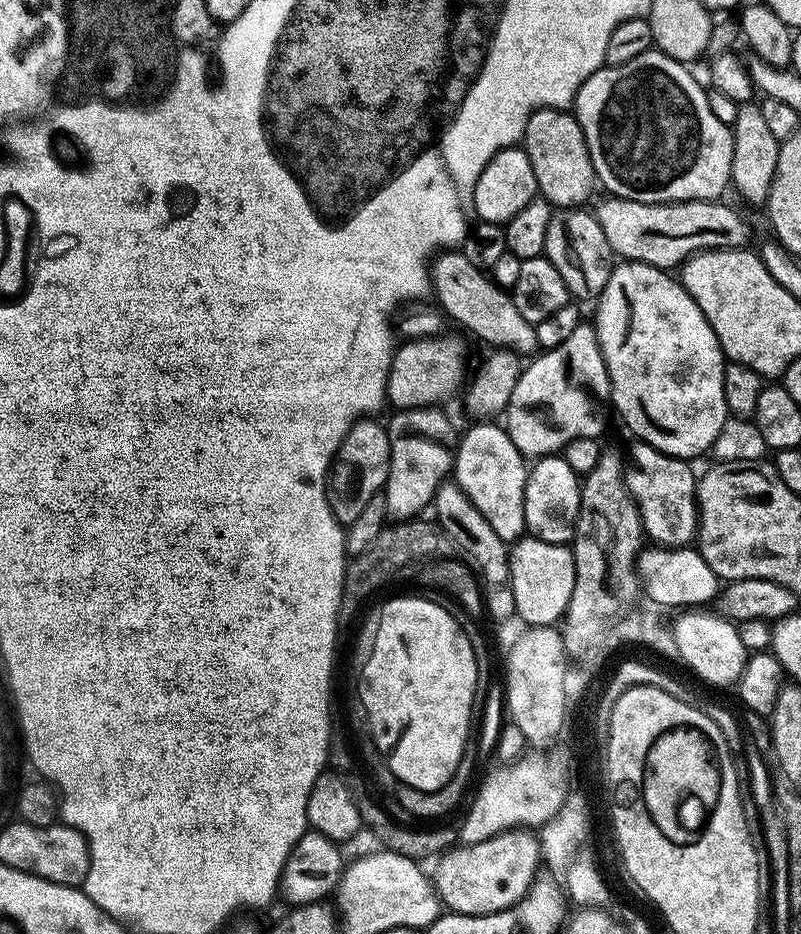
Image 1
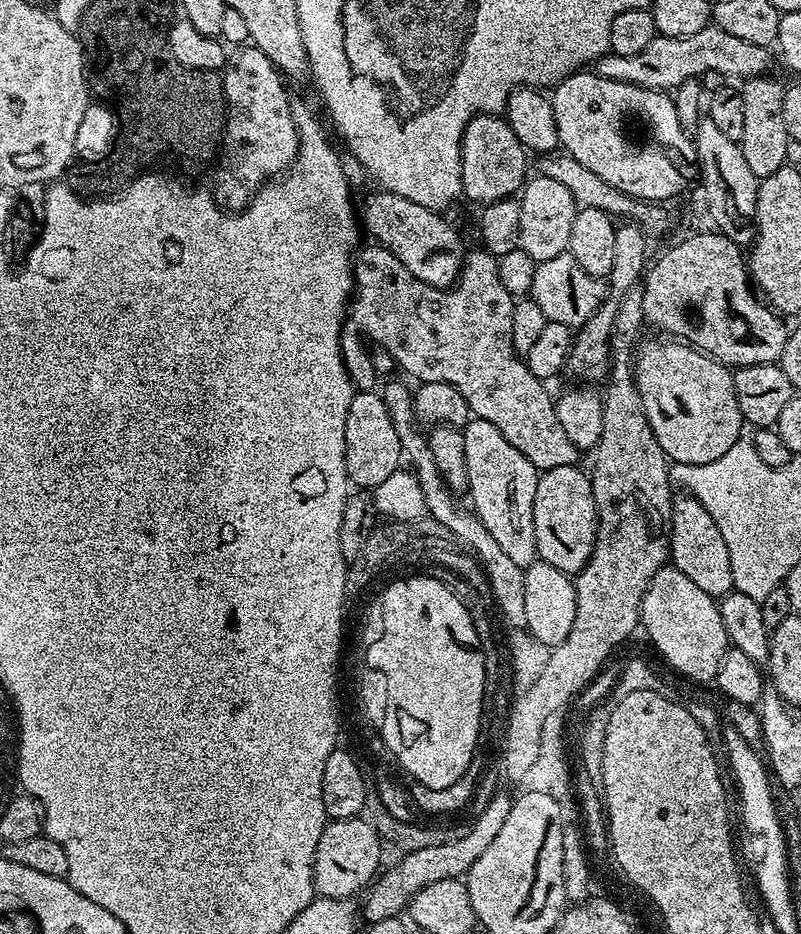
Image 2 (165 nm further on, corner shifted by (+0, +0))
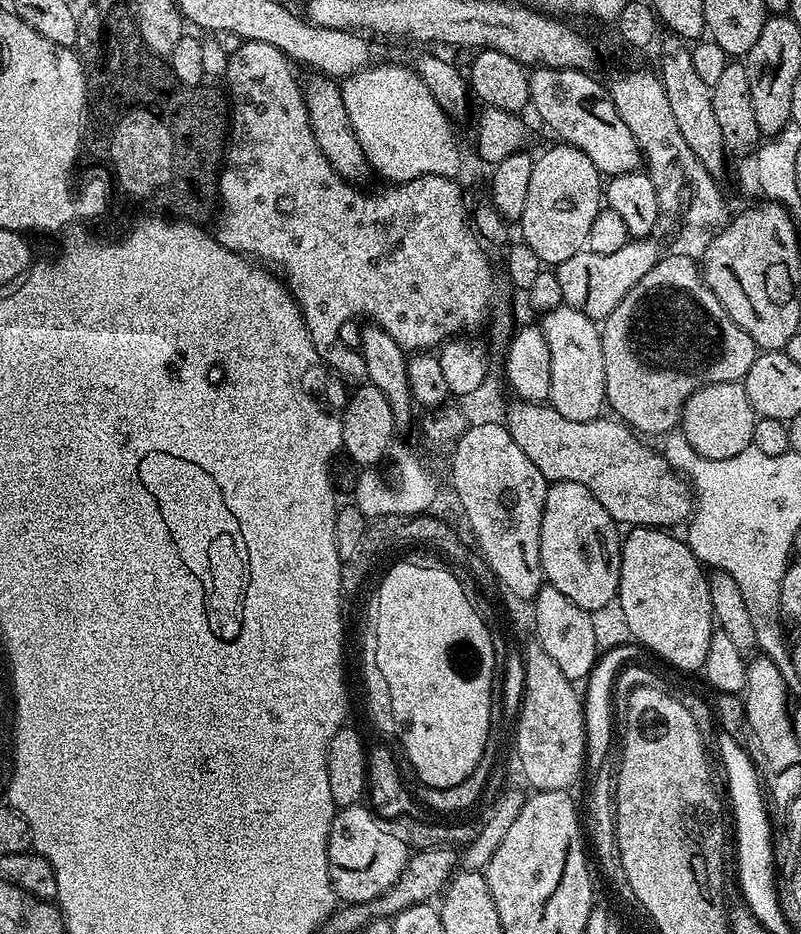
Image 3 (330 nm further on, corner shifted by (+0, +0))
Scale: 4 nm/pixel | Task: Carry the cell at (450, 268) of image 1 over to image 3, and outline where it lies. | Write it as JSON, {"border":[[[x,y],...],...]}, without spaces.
{"border":[[[312,74],[312,77],[302,84],[304,90],[304,105],[310,118],[310,126],[314,130],[314,138],[318,148],[334,166],[334,170],[343,180],[364,182],[370,169],[370,161],[366,155],[365,145],[360,143],[355,126],[350,122],[350,114],[346,110],[346,102],[341,85],[331,76]]]}

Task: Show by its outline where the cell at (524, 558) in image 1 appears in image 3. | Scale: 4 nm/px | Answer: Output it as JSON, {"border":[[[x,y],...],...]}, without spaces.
{"border":[[[545,583],[538,590],[534,601],[536,607],[536,636],[535,639],[554,658],[558,670],[566,674],[566,678],[573,682],[583,681],[589,677],[592,668],[598,659],[596,652],[596,624],[593,613],[584,612],[562,590],[558,590],[553,584]]]}

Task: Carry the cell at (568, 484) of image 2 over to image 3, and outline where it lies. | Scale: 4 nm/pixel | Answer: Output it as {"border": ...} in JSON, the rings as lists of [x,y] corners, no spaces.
{"border":[[[578,482],[549,483],[546,502],[542,510],[542,526],[540,527],[540,561],[542,562],[544,579],[547,583],[553,584],[558,590],[562,590],[562,594],[566,594],[566,598],[570,598],[570,602],[574,602],[584,612],[599,613],[599,608],[604,608],[611,600],[613,603],[617,599],[620,591],[620,546],[622,536],[621,533],[618,534],[616,531],[618,531],[616,521],[610,518],[610,514],[606,514],[606,510],[602,510],[602,502],[598,502],[598,498],[594,498],[594,494],[590,494],[590,490],[586,490],[586,486],[582,486]]]}

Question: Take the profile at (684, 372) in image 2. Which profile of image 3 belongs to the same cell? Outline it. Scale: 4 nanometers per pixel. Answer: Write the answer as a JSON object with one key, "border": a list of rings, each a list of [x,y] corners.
{"border":[[[743,383],[707,384],[685,402],[679,427],[686,434],[686,442],[690,442],[699,456],[707,460],[725,460],[752,447],[757,419],[756,412],[750,406],[750,398],[746,398]]]}

